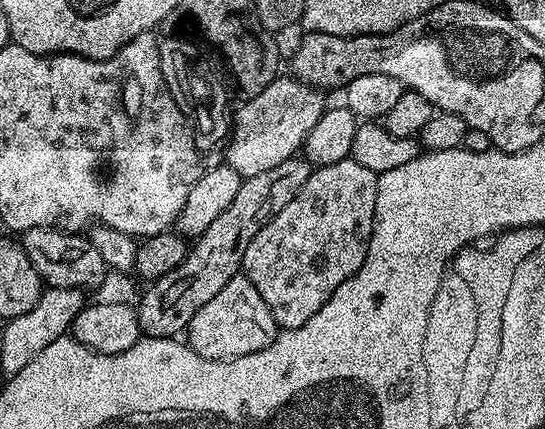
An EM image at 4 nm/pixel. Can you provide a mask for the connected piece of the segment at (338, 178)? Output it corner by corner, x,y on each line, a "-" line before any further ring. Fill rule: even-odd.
352,156
339,160
335,164
316,167
308,176
307,184
299,188
295,200
283,208
283,212
273,215
269,223
259,232
255,232
255,240
247,244
247,252
243,252
241,265
244,277
255,284
255,292
263,296
267,308
271,308
271,316
275,316
281,330
299,328
331,300
335,288
343,284
365,262
369,241
373,235
375,220
375,204
379,200
379,175
371,172
371,168
363,168

